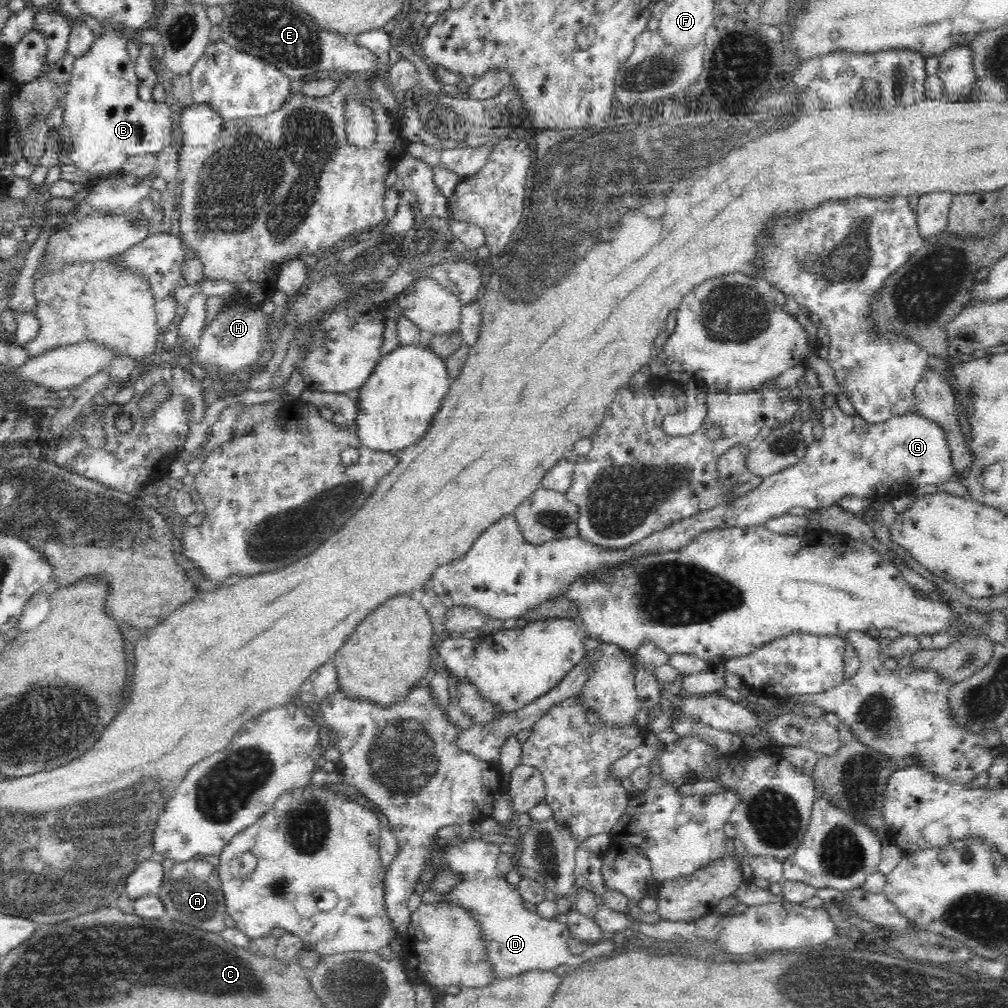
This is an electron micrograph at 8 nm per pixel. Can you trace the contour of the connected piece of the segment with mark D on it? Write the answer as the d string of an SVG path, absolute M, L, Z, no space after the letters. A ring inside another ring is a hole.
M480 839L459 841L448 847L440 846L426 862L426 874L433 870L454 870L462 873L464 880L450 890L446 901L453 906L464 906L467 910L482 920L485 928L488 953L491 964L495 967L496 978L504 978L526 972L528 970L552 970L569 964L578 964L588 960L586 954L572 956L568 940L571 931L567 928L562 917L558 915L550 920L540 917L537 912L529 912L524 908L524 901L517 886L510 884L505 876L497 876L497 860L501 855L499 844L489 843Z

